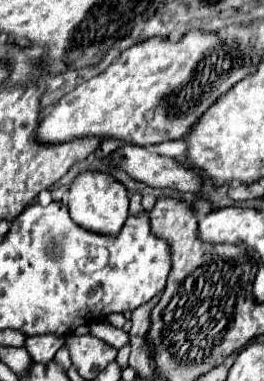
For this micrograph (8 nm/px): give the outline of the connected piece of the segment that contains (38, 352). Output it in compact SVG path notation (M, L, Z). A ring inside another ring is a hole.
M38 335L38 337L26 337L26 351L30 353L30 357L34 357L36 363L48 363L56 351L64 345L64 337L56 337L56 335Z

